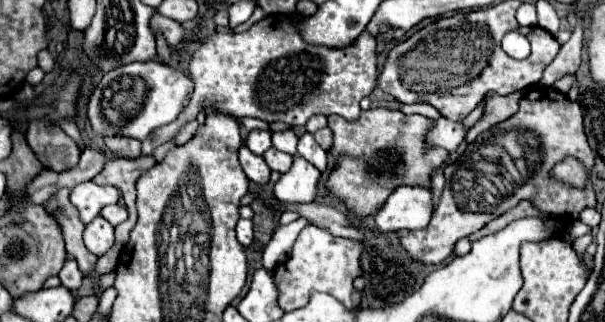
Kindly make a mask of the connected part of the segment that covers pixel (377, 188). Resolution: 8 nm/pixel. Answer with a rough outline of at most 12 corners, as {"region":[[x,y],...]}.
{"region":[[328,116],[328,190],[358,216],[448,160],[432,120]]}

